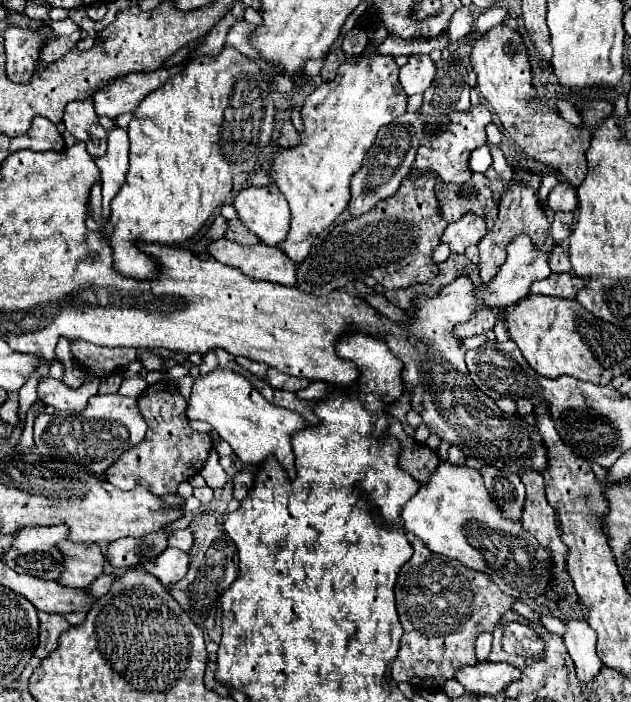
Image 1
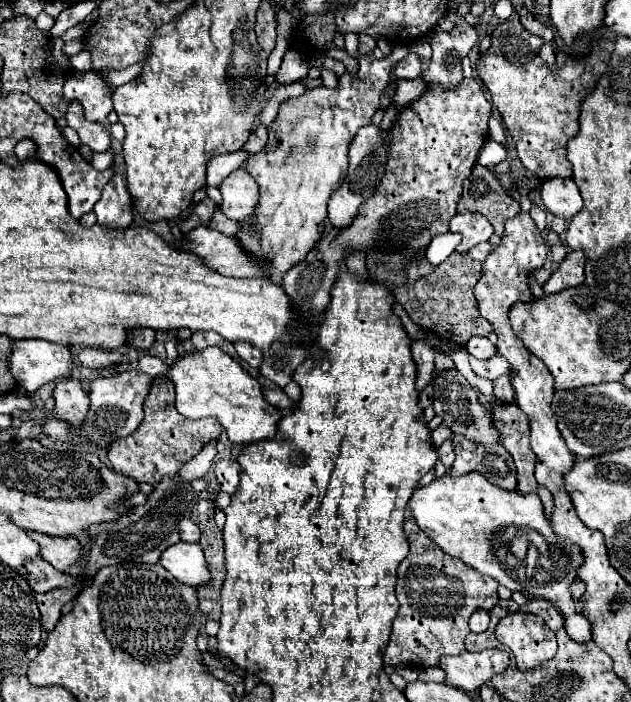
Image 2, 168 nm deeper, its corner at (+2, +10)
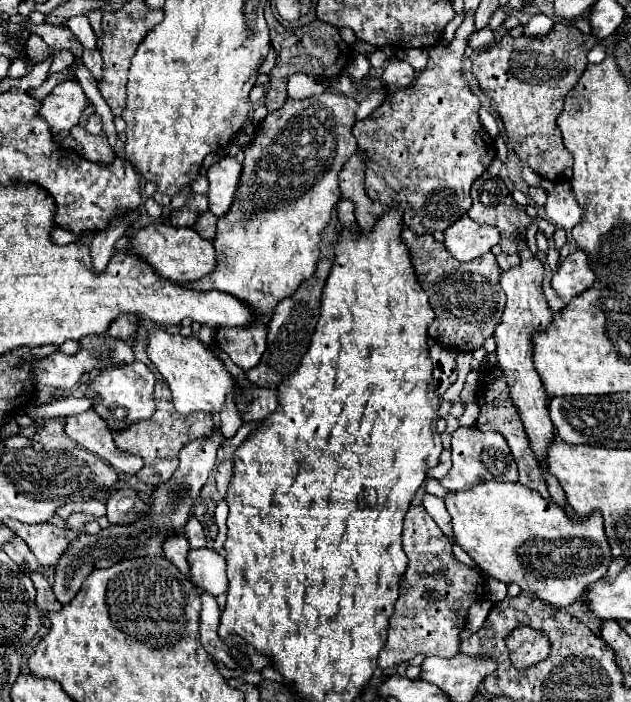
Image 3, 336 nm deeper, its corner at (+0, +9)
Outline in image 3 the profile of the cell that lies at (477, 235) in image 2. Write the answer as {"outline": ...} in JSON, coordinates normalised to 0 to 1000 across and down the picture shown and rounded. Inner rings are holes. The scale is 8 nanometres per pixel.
{"outline":[[[740,306],[721,315],[712,326],[705,326],[705,355],[724,372],[746,372],[778,358],[781,349],[794,343],[794,335],[784,323],[759,321]]]}

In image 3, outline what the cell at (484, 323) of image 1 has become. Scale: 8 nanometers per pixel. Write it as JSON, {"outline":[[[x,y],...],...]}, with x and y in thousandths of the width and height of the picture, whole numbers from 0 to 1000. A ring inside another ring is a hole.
{"outline":[[[639,326],[639,346],[651,358],[651,375],[661,386],[667,409],[677,415],[683,437],[689,443],[689,457],[680,466],[680,480],[699,491],[727,497],[731,503],[746,503],[759,497],[772,480],[784,474],[800,440],[800,417],[791,406],[794,380],[781,360],[769,360],[743,375],[727,375],[712,366],[702,346],[689,343],[686,335],[658,335],[651,326]]]}

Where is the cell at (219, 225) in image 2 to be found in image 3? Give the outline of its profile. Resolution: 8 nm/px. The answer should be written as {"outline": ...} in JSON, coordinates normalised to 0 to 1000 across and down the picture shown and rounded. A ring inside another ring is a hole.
{"outline":[[[325,301],[315,312],[312,312],[312,318],[306,321],[306,326],[322,338],[322,340],[338,340],[338,332],[341,332],[341,318],[344,318],[344,309],[338,306],[338,303],[331,303],[331,301]]]}

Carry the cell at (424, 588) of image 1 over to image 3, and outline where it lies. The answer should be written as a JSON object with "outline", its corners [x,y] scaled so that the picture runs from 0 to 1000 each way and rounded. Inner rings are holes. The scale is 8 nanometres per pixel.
{"outline":[[[651,719],[642,734],[639,785],[648,793],[648,805],[632,828],[632,853],[616,879],[613,916],[597,936],[604,953],[648,942],[664,930],[674,936],[724,933],[731,916],[727,902],[737,896],[740,870],[769,850],[769,822],[721,796],[715,771],[699,759],[670,719]]]}

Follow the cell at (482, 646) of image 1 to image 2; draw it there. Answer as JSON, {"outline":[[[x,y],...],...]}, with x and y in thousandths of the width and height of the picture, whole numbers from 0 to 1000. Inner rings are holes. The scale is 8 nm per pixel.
{"outline":[[[753,872],[743,883],[743,895],[746,900],[759,903],[759,900],[769,900],[769,895],[775,892],[775,872]]]}

